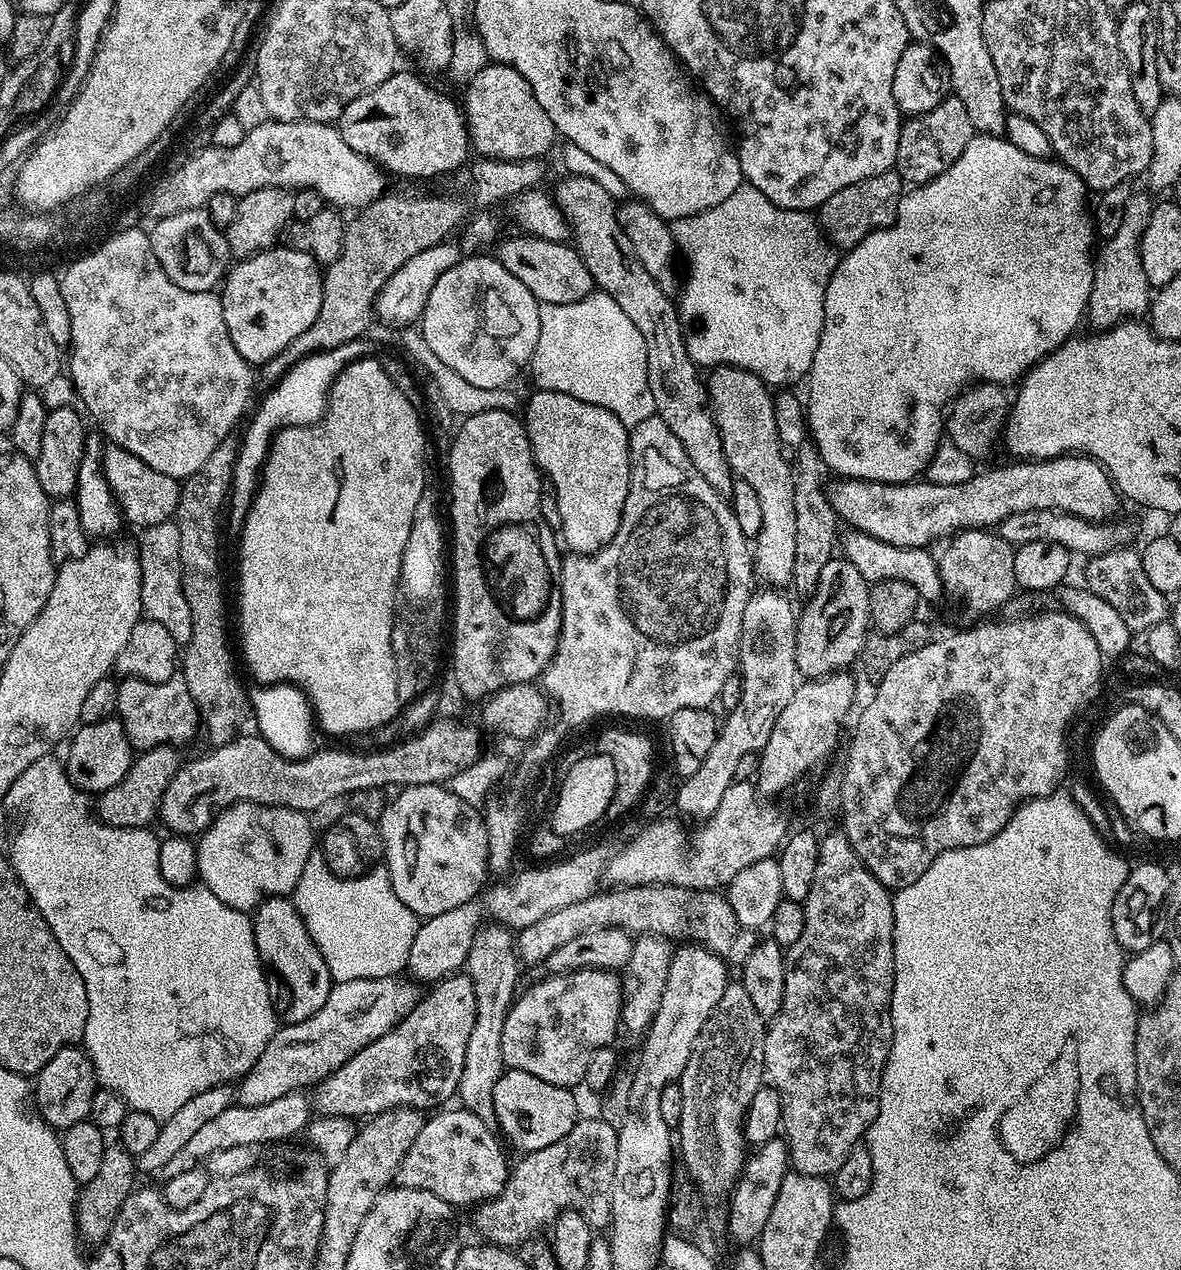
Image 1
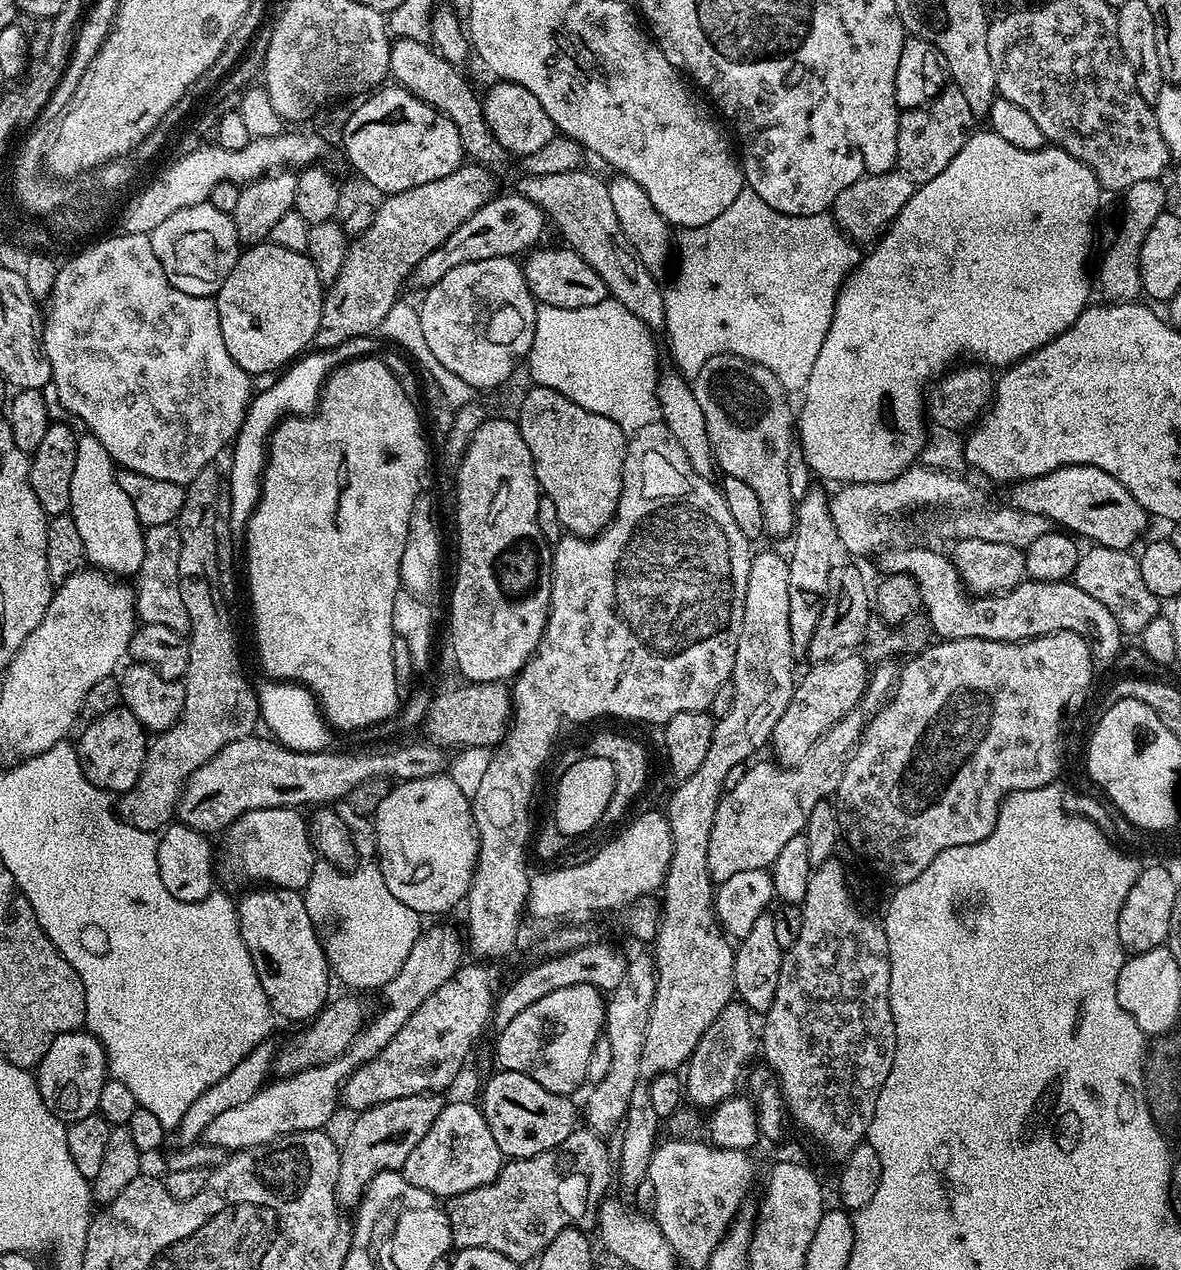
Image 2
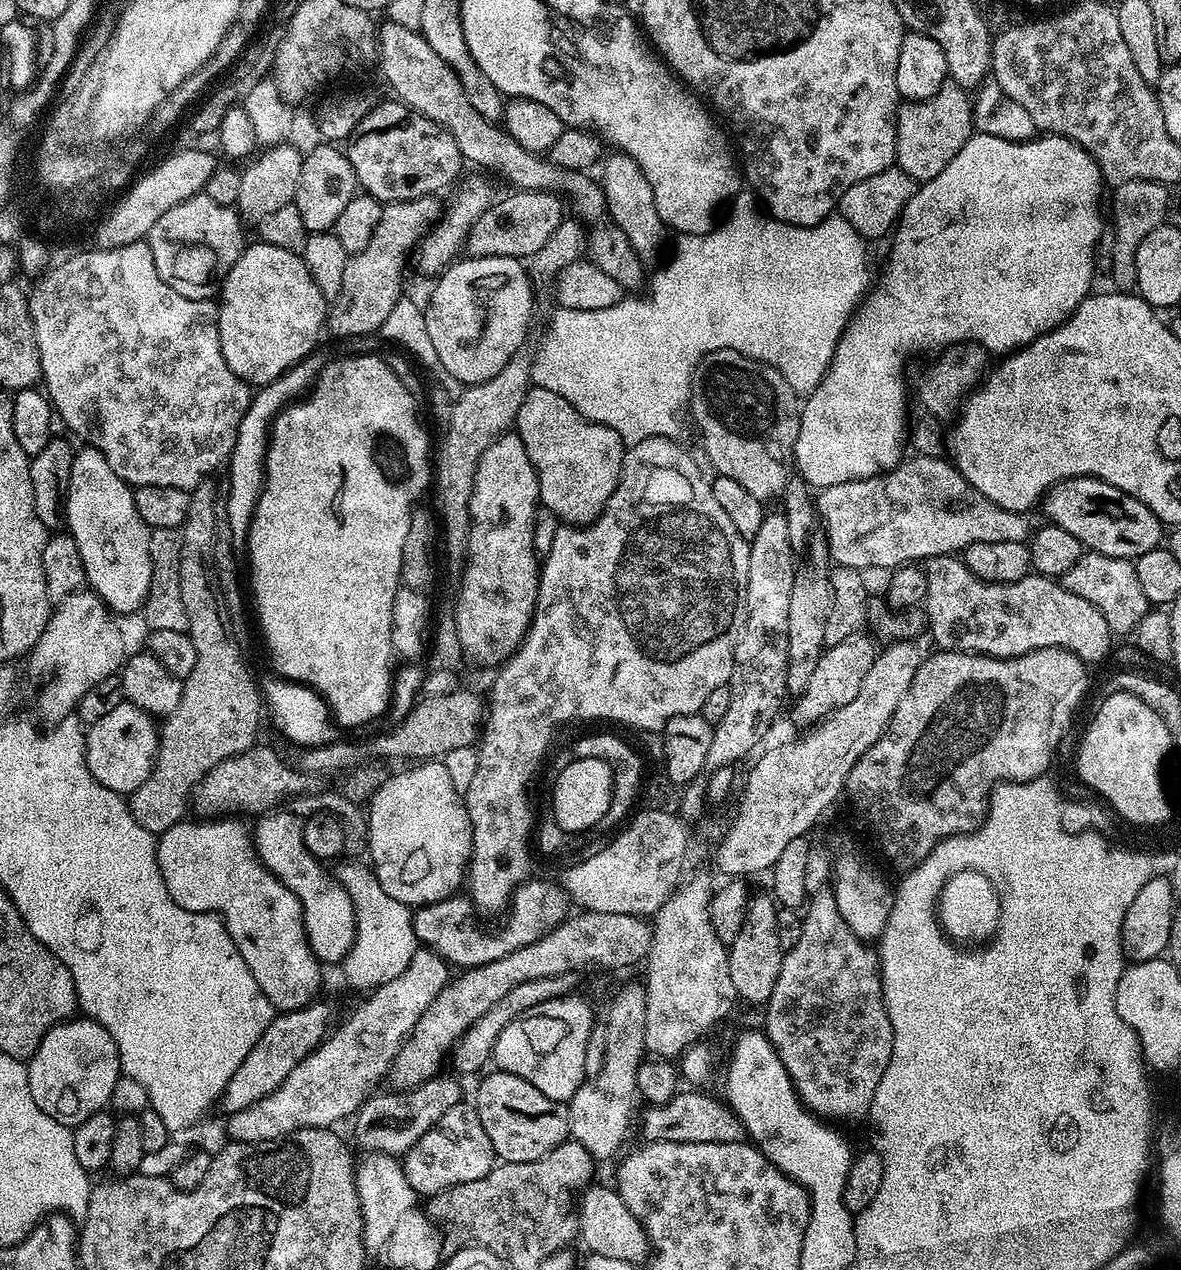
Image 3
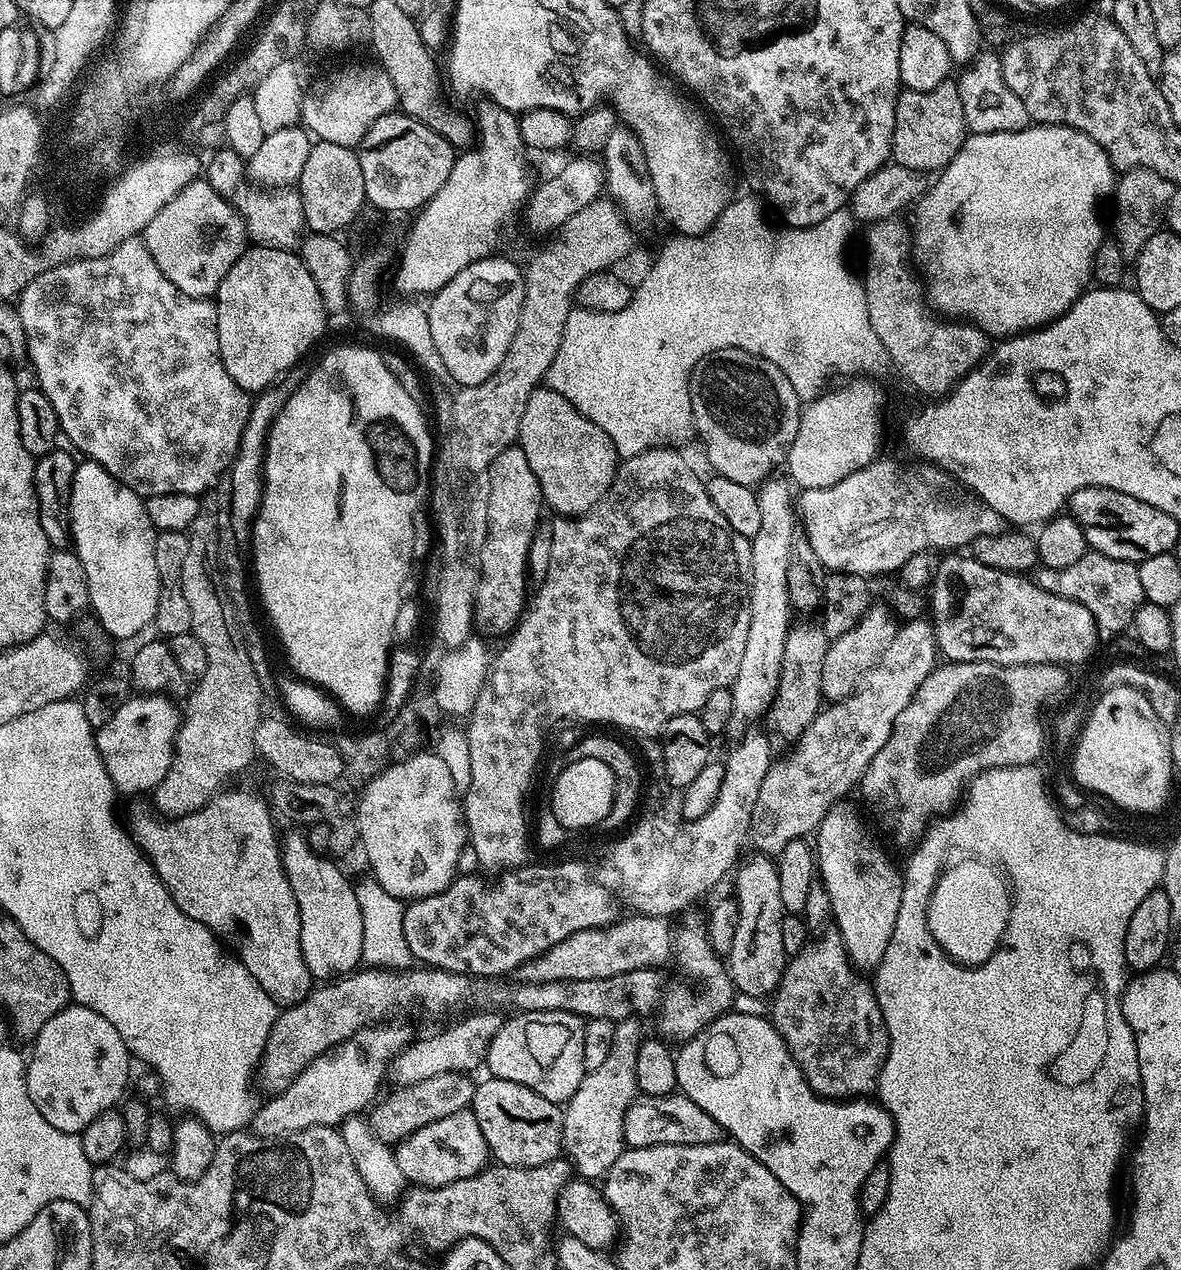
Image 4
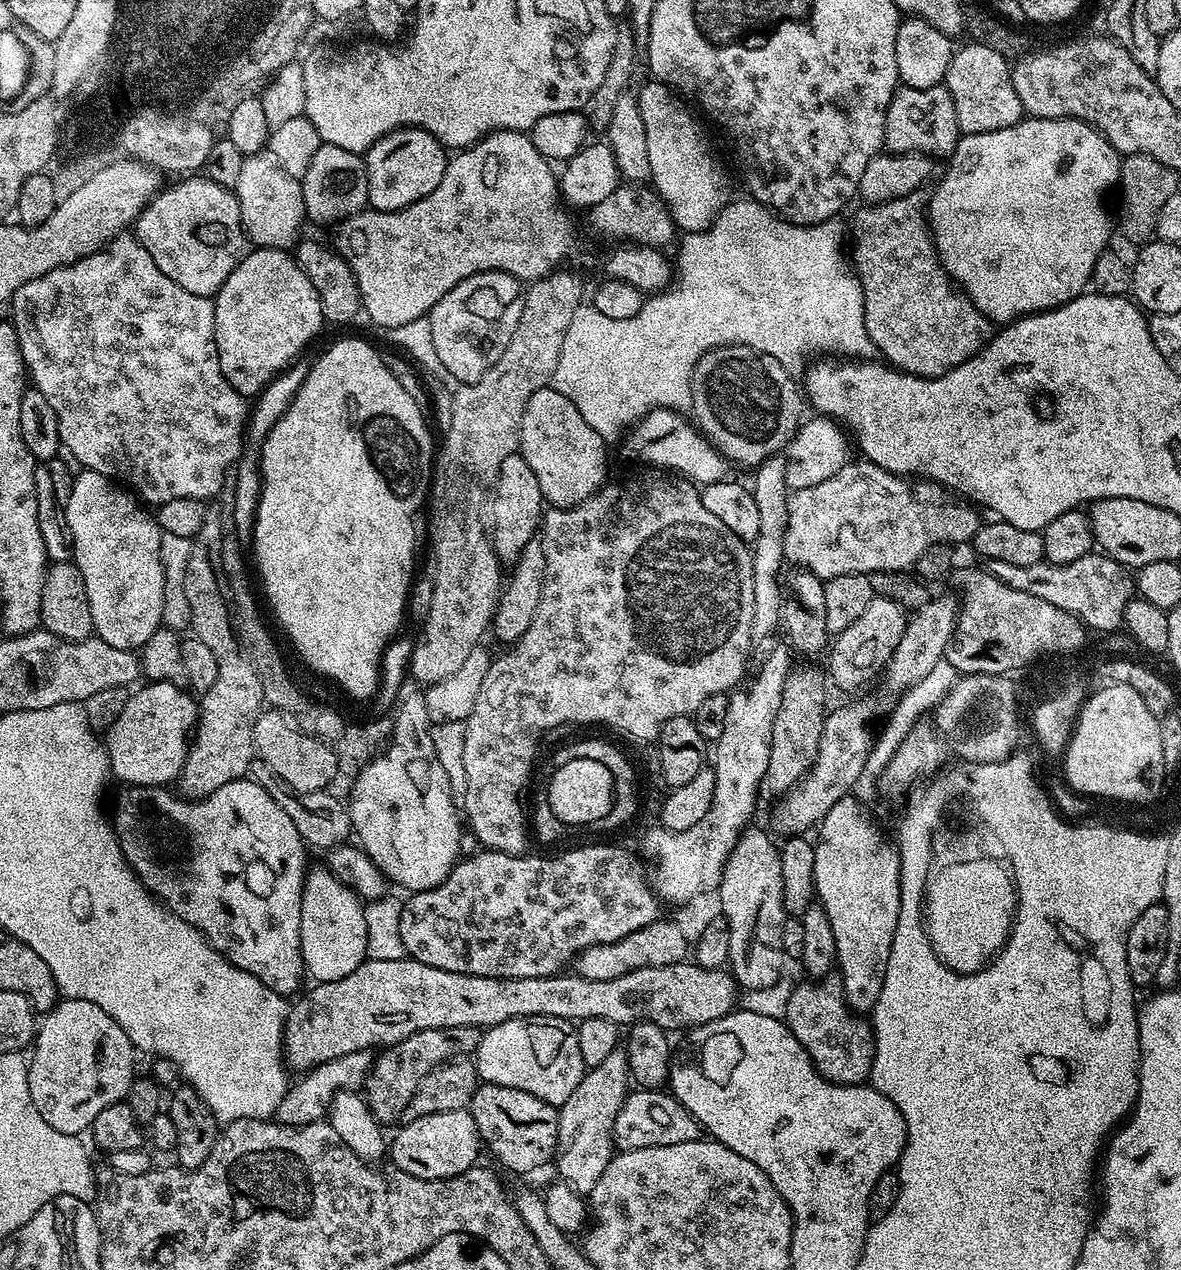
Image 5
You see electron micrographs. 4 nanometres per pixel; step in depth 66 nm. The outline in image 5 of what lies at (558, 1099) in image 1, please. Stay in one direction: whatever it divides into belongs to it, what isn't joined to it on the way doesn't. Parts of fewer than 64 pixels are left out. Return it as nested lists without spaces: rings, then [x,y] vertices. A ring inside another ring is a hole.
[[[481,1083],[470,1111],[483,1147],[496,1155],[502,1167],[512,1172],[532,1172],[555,1157],[559,1126],[557,1105],[534,1098],[534,1094],[526,1094],[526,1090]]]

